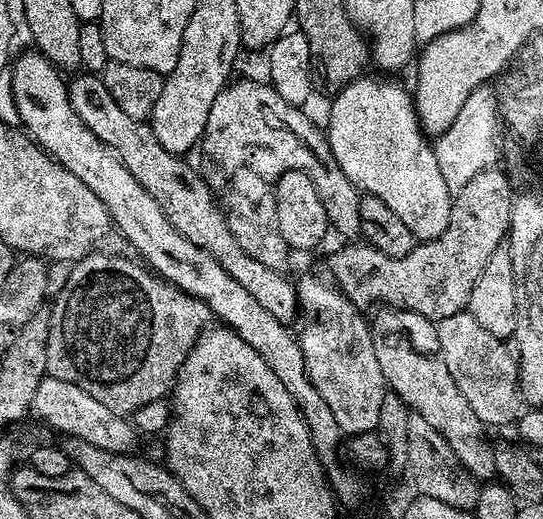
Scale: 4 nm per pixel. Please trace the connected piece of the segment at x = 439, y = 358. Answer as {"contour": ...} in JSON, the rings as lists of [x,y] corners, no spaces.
{"contour":[[[383,306],[376,312],[379,313],[376,314],[375,320],[373,316],[370,321],[371,337],[373,346],[377,350],[377,362],[381,362],[381,374],[386,387],[403,396],[408,407],[414,410],[420,419],[429,422],[436,428],[439,435],[445,438],[445,442],[449,442],[453,454],[457,454],[457,458],[463,463],[470,476],[475,477],[479,482],[494,481],[497,476],[495,448],[491,445],[490,438],[487,437],[488,429],[483,420],[477,416],[477,410],[473,410],[473,406],[469,404],[469,398],[465,398],[465,394],[461,392],[461,386],[457,386],[449,370],[447,359],[441,350],[441,338],[436,321],[416,312],[410,312],[408,308]]]}

